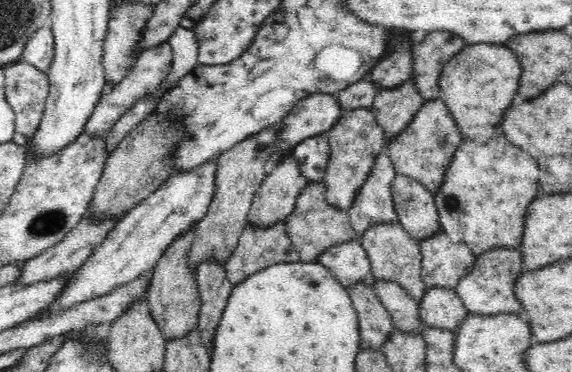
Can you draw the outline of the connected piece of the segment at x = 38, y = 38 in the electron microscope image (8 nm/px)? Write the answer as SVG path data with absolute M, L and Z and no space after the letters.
M50 23L35 31L22 51L21 61L46 73L54 59L53 33Z

